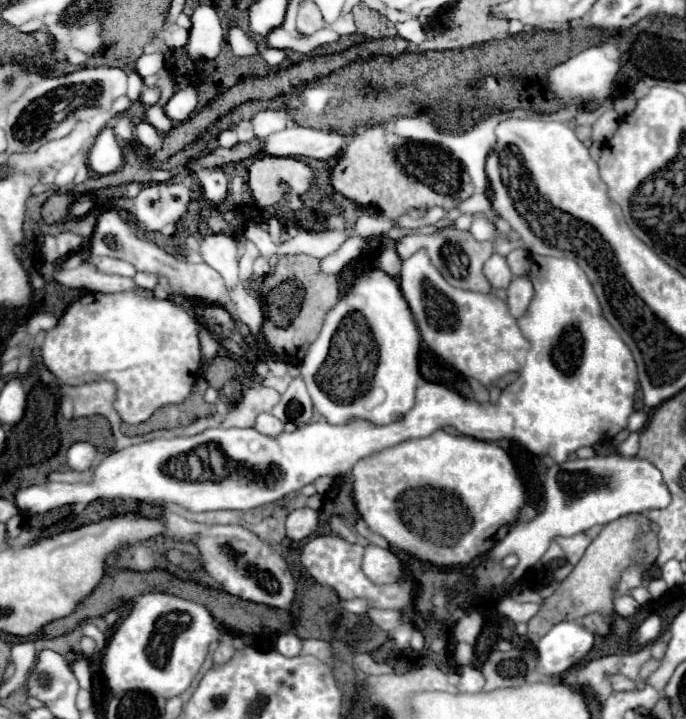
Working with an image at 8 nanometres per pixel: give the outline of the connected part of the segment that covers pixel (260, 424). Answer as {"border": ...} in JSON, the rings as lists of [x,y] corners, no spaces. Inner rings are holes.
{"border":[[[260,414],[254,428],[256,428],[260,434],[270,436],[270,438],[276,438],[276,436],[280,436],[280,434],[284,432],[284,424],[282,424],[276,416],[272,416],[272,414]]]}

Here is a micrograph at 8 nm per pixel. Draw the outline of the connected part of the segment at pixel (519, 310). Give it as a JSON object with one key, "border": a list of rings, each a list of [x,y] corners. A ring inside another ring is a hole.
{"border":[[[526,276],[514,278],[506,292],[508,292],[506,302],[508,302],[510,314],[512,314],[514,318],[520,318],[520,316],[526,312],[530,300],[532,300],[532,282],[530,282]]]}

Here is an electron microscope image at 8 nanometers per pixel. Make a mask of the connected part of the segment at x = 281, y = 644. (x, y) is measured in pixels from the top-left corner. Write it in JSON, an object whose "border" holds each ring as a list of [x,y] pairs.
{"border":[[[282,632],[278,636],[278,642],[276,642],[276,648],[284,654],[284,656],[298,656],[300,654],[300,648],[302,648],[302,640],[292,634],[292,632]]]}

